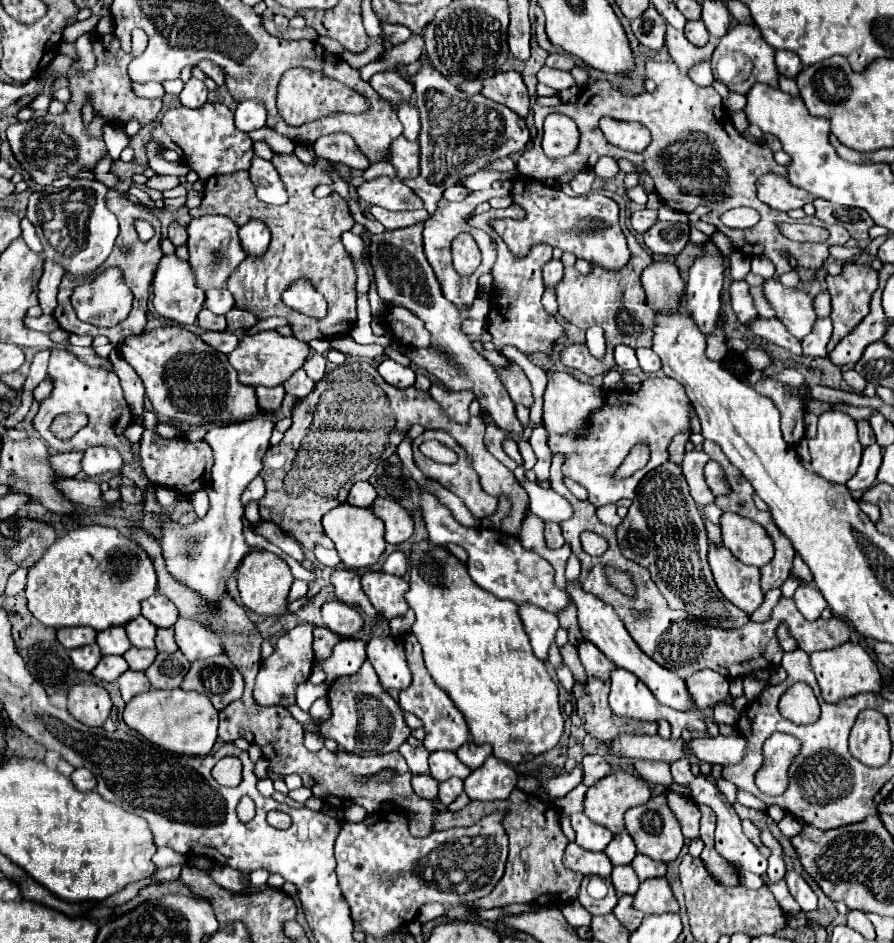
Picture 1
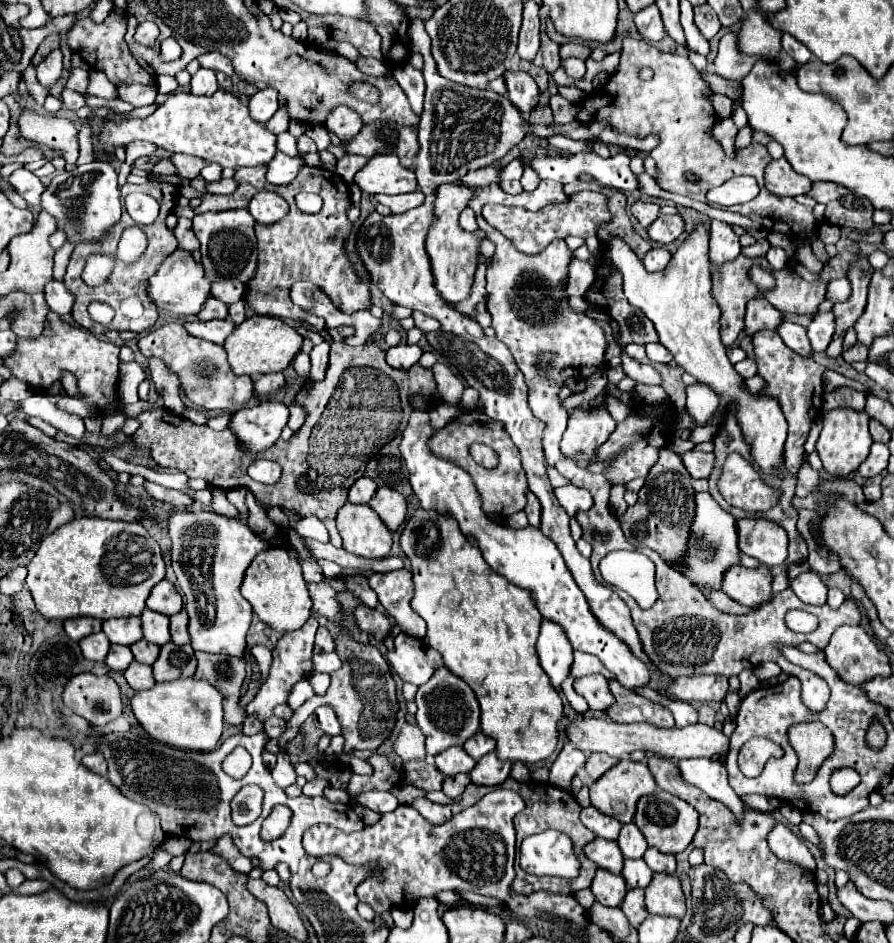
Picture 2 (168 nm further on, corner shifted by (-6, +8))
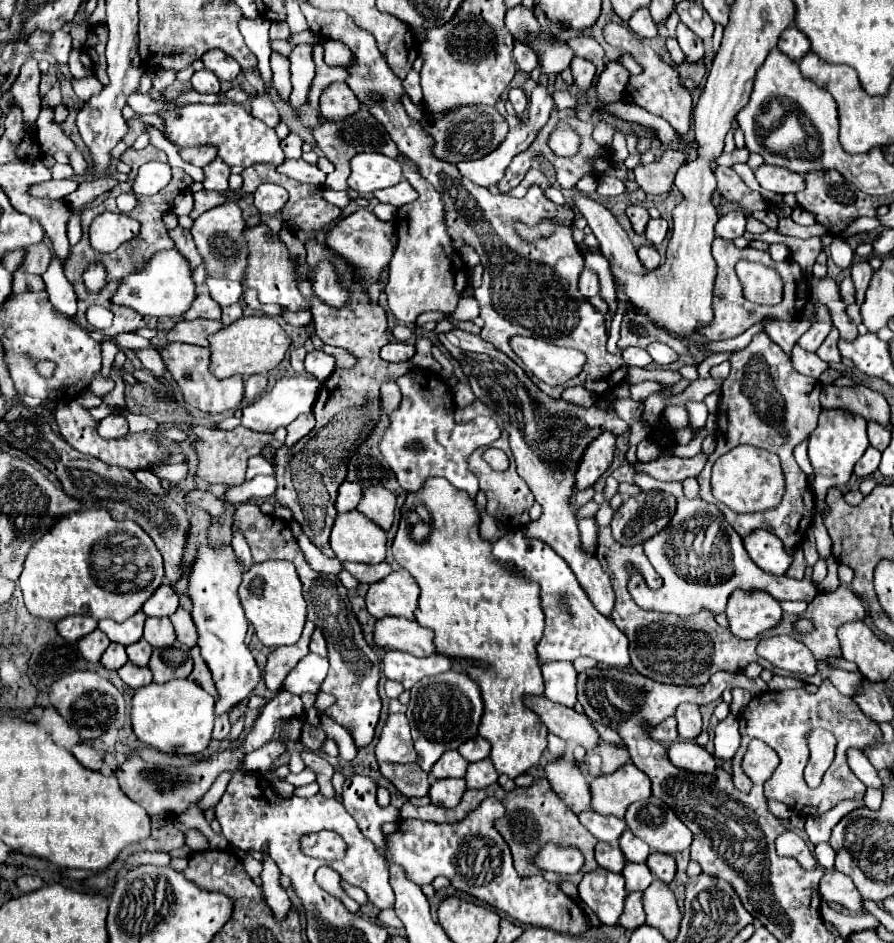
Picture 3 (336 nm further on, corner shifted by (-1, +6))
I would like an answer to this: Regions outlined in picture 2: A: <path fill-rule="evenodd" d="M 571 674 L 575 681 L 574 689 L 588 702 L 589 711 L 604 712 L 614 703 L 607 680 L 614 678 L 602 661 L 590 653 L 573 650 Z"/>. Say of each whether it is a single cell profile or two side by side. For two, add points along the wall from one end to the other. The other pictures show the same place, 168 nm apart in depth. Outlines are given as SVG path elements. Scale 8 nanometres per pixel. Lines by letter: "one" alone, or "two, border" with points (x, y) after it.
A: two, border (575, 679), (591, 672), (600, 672), (607, 679)

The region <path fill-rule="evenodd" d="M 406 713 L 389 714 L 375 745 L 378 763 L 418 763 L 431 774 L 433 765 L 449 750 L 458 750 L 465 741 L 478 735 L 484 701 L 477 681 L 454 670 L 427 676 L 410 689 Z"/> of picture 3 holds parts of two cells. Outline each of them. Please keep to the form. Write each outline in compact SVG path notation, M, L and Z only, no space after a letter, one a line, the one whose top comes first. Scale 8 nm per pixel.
M454 670L427 676L410 689L406 717L418 760L423 772L431 774L433 765L449 750L458 750L465 741L478 735L484 713L484 701L477 681Z
M406 713L389 714L375 745L378 763L410 764L418 760Z

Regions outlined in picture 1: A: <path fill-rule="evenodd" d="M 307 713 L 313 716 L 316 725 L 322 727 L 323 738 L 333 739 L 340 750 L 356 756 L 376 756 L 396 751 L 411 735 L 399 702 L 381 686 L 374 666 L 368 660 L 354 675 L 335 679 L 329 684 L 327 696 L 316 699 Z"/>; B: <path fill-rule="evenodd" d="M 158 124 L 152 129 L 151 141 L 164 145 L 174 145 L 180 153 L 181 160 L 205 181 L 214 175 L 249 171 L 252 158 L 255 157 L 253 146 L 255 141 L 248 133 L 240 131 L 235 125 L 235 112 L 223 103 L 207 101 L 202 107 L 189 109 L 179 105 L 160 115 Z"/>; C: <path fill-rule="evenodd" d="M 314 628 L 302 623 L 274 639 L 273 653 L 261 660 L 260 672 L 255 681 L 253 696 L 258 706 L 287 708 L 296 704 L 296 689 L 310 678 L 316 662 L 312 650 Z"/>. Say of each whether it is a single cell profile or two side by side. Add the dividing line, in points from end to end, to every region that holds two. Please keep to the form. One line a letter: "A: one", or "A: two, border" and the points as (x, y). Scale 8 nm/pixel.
A: two, border (327, 696), (330, 715), (322, 726)
B: one
C: one

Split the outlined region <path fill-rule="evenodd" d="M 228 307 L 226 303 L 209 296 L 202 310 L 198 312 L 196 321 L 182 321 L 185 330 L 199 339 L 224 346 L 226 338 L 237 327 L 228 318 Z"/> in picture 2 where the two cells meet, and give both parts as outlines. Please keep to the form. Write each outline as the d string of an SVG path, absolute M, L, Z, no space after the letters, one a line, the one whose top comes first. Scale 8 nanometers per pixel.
M209 296L202 310L198 312L197 320L199 321L212 321L216 319L226 319L228 318L228 307L226 303Z
M216 319L212 321L182 321L184 328L188 331L188 334L194 335L199 339L205 341L210 341L215 345L224 346L226 338L230 336L234 329L236 329L236 324L226 319Z

